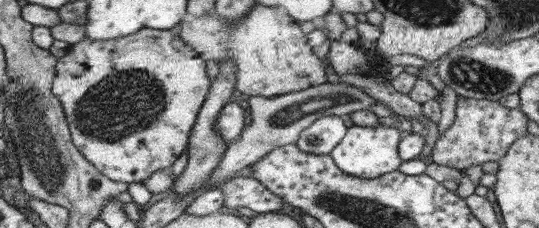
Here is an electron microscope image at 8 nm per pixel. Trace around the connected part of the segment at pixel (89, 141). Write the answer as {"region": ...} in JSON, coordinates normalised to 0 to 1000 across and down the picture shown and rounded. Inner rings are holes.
{"region":[[[258,127],[241,154],[202,171],[199,180],[167,180],[154,171],[145,189],[128,197],[121,237],[104,259],[102,333],[96,351],[95,408],[106,425],[119,496],[126,583],[135,640],[173,719],[184,759],[200,776],[206,794],[230,807],[260,803],[273,785],[291,741],[308,741],[325,706],[336,671],[345,662],[353,570],[362,539],[365,491],[373,469],[388,390],[390,355],[382,329],[382,281],[365,250],[365,232],[351,202],[343,202],[319,136],[297,136],[295,127]]]}

